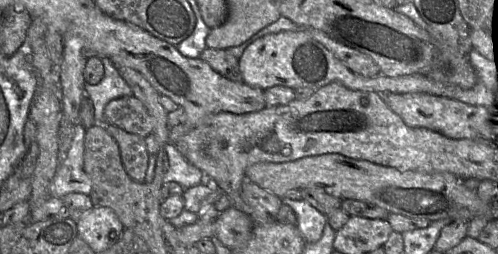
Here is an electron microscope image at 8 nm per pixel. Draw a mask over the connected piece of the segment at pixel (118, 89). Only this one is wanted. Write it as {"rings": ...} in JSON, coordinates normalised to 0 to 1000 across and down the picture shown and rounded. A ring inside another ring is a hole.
{"rings":[[[203,228],[209,260],[205,315],[183,335],[169,327],[171,370],[185,398],[189,417],[191,492],[209,492],[211,417],[227,390],[267,374],[263,346],[241,295],[235,264],[217,228]]]}

